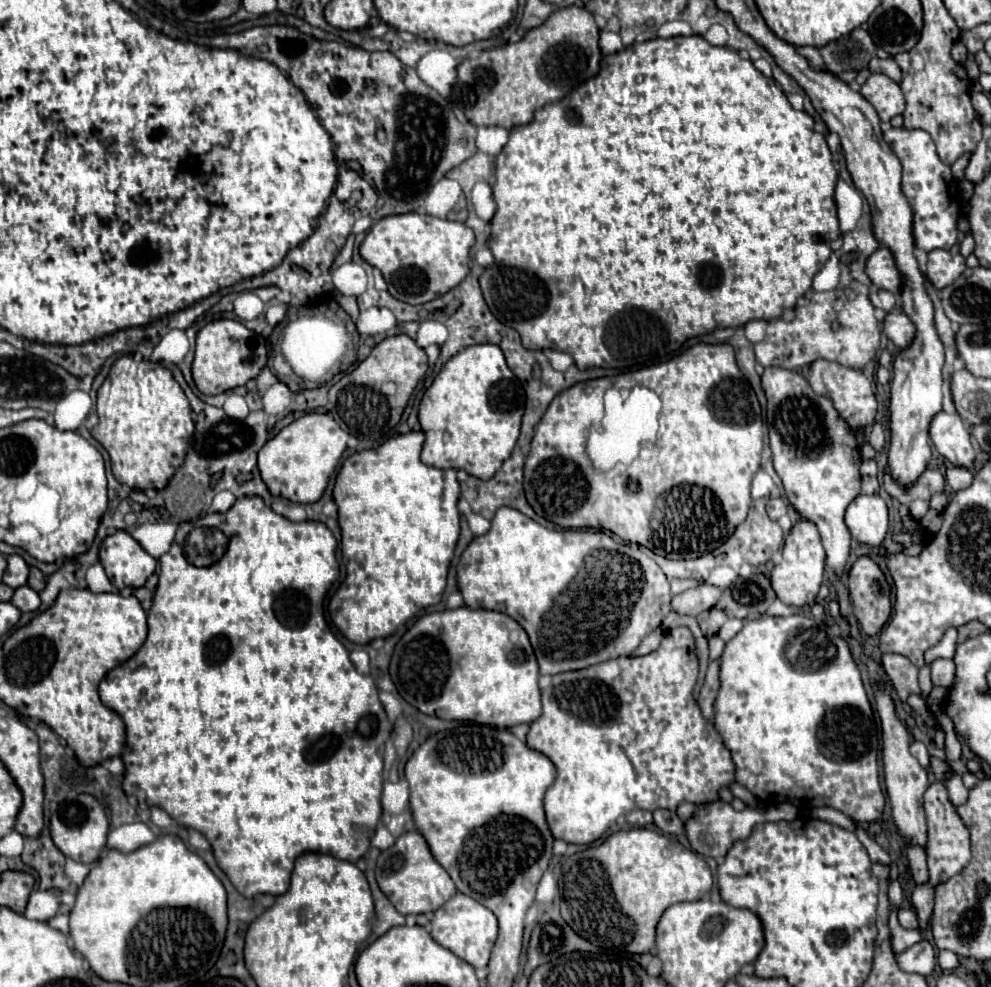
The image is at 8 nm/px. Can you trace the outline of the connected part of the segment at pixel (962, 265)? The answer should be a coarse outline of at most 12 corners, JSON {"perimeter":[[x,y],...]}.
{"perimeter":[[928,254],[926,278],[950,286],[966,270],[962,254]]}

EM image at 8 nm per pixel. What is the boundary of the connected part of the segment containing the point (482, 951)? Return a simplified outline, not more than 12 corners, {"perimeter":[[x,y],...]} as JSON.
{"perimeter":[[456,892],[430,936],[474,968],[490,960],[498,920]]}

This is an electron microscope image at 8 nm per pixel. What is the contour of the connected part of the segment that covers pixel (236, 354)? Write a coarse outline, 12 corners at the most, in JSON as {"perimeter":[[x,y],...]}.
{"perimeter":[[238,320],[196,336],[194,384],[222,394],[266,366],[262,336]]}

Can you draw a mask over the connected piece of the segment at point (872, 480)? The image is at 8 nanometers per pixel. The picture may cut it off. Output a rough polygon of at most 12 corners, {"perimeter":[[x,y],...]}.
{"perimeter":[[876,476],[861,480],[861,492],[878,493],[880,485]]}

